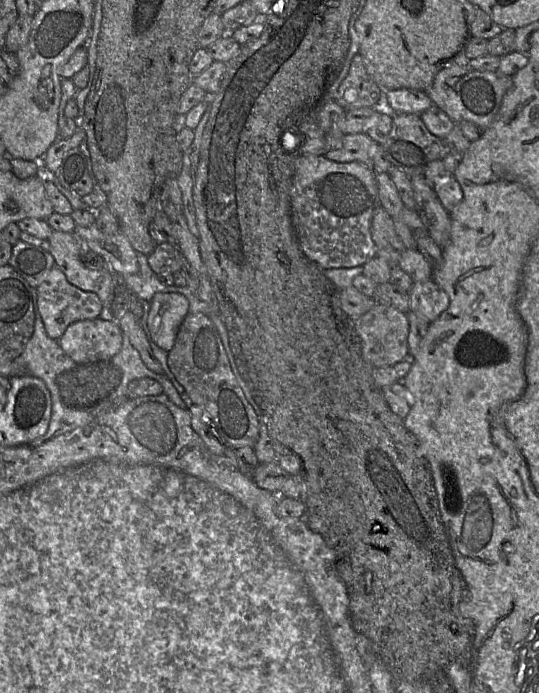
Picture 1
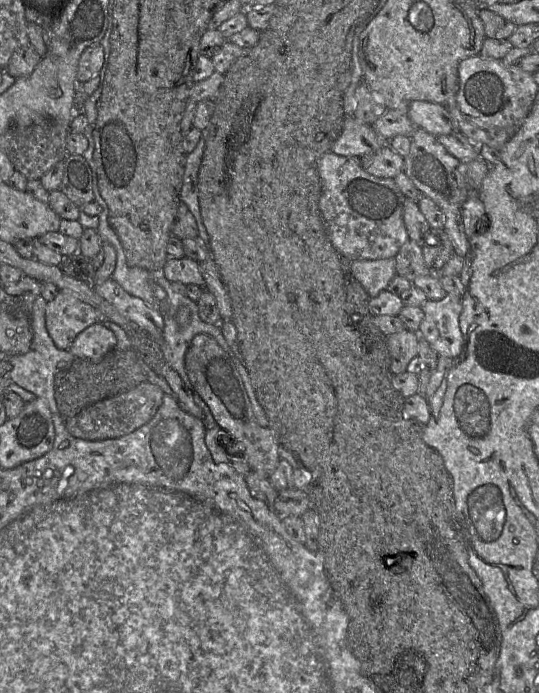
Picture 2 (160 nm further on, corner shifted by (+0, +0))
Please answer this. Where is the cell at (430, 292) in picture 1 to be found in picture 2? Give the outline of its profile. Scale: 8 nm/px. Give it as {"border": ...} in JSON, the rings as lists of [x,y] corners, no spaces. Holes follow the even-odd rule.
{"border":[[[447,294],[442,300],[428,299],[421,307],[424,318],[421,322],[418,335],[425,339],[439,357],[455,358],[463,350],[464,338],[459,326],[459,317],[462,311],[461,297]]]}

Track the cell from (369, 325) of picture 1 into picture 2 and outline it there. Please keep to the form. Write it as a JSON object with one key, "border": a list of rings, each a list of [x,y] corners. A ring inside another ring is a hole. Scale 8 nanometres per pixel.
{"border":[[[410,330],[386,336],[390,355],[390,371],[393,375],[407,372],[410,361],[418,355],[418,333]]]}

